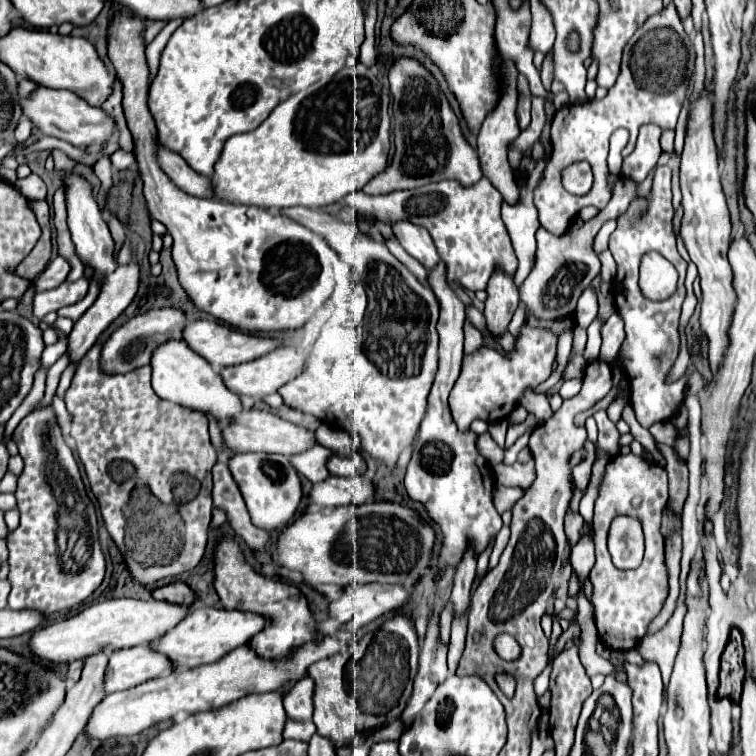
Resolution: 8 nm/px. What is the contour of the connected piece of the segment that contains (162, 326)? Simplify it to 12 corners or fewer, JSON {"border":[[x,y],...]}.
{"border":[[176,308],[130,318],[102,346],[100,368],[126,374],[146,366],[154,346],[182,340]]}

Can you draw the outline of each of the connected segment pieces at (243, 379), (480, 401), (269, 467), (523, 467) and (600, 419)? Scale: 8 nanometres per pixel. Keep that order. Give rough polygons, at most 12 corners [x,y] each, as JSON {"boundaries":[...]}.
{"boundaries":[[[278,348],[222,368],[224,386],[260,400],[298,370],[298,348]],[[522,326],[508,356],[464,354],[450,392],[460,430],[498,420],[552,374],[554,334]],[[236,454],[228,468],[254,526],[290,524],[302,486],[286,456]],[[534,462],[498,464],[496,482],[530,488],[536,478]],[[606,410],[594,414],[598,422],[598,450],[618,454],[618,430]]]}

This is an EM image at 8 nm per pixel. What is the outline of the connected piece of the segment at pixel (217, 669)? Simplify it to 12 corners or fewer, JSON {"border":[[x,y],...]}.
{"border":[[330,634],[266,662],[240,646],[214,664],[106,694],[84,734],[134,736],[178,712],[274,692],[344,652]]}

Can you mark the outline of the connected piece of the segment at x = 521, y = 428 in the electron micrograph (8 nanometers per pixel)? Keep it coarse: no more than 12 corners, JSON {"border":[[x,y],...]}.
{"border":[[528,416],[526,422],[510,426],[506,434],[506,448],[518,440],[532,424],[534,416]]}

